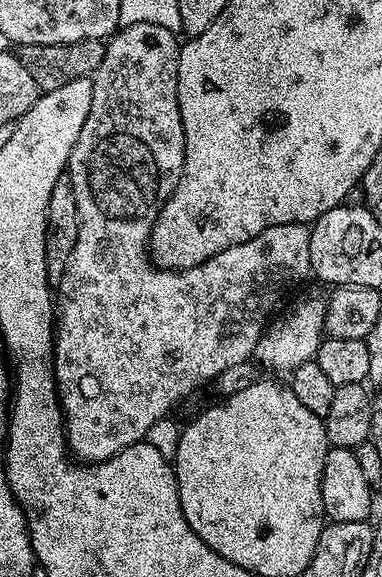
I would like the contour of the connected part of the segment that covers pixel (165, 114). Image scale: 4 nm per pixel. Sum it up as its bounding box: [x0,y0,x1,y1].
[53,23,312,463]

